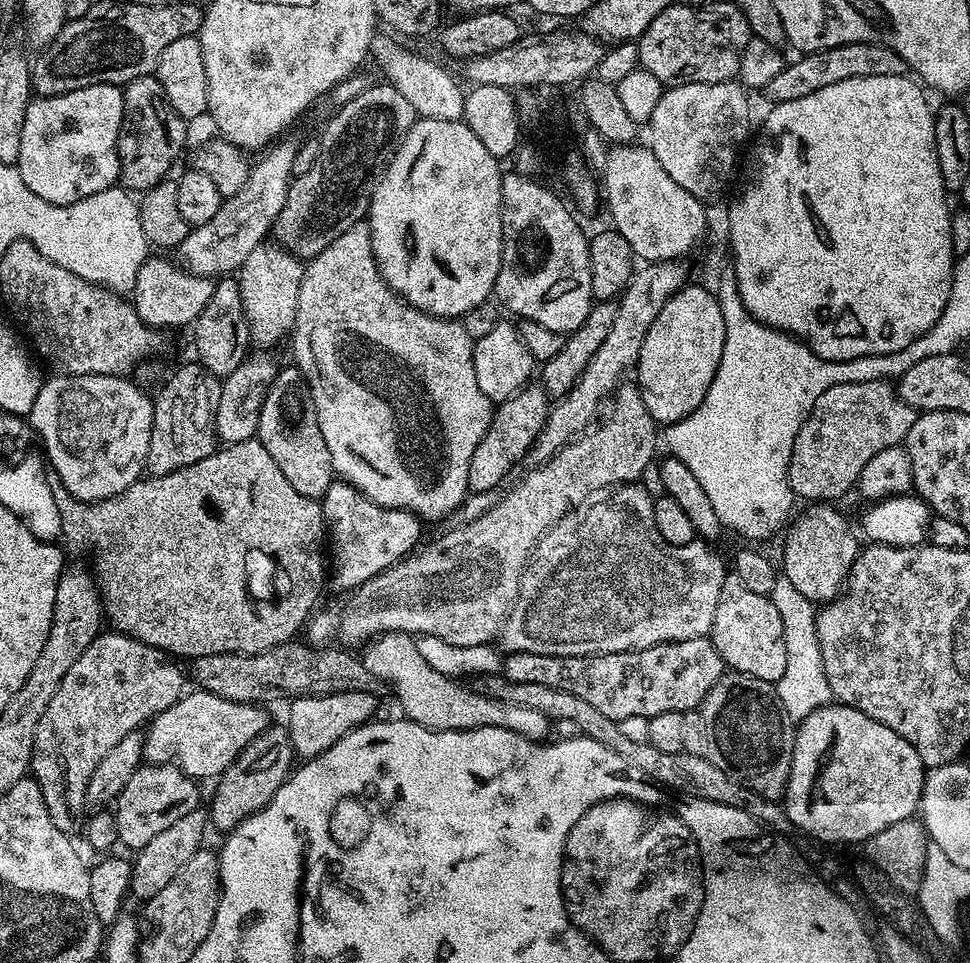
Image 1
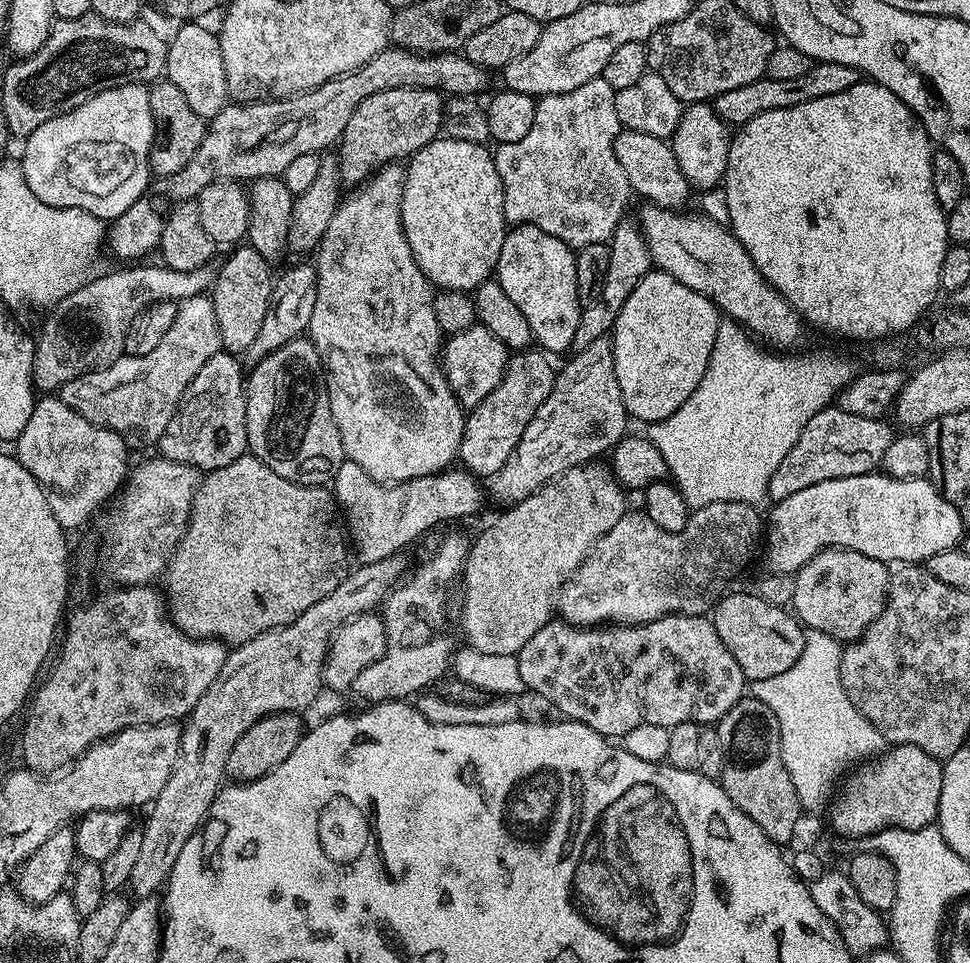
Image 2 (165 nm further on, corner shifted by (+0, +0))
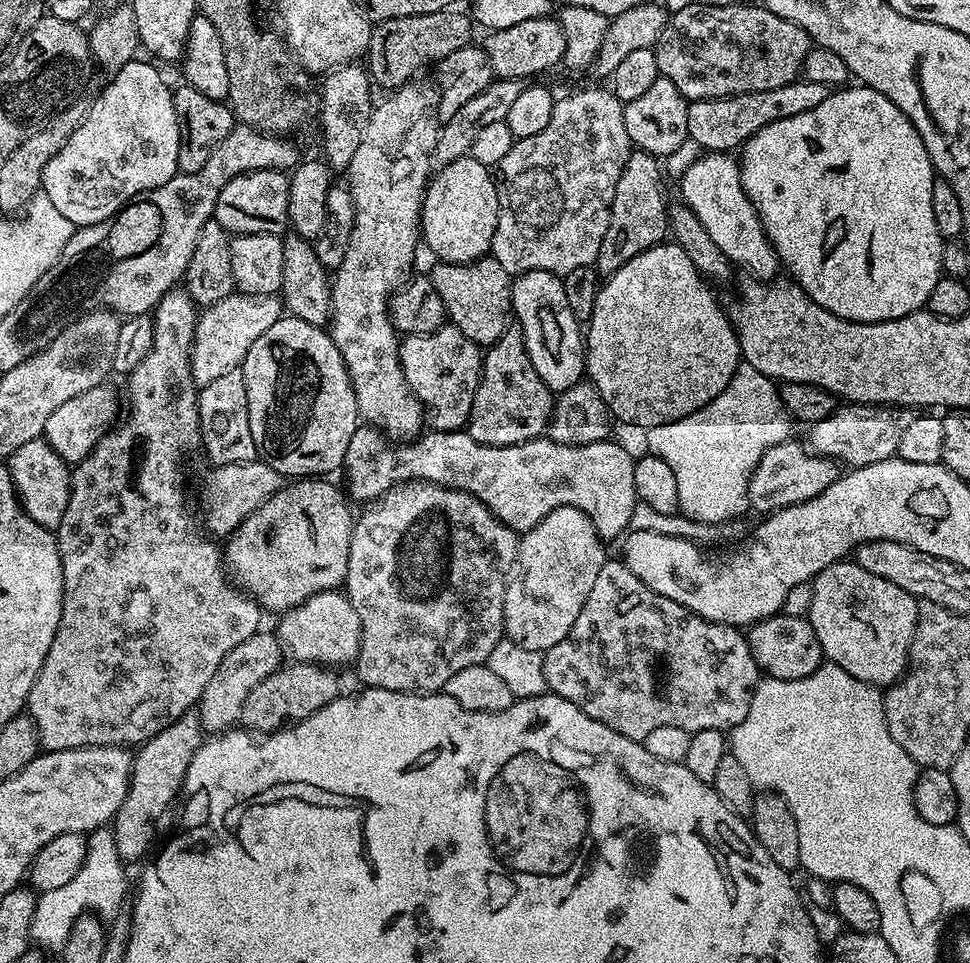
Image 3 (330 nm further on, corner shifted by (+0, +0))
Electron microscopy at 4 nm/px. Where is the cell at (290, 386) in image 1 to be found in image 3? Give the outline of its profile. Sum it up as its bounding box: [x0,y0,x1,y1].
[242,315,361,478]

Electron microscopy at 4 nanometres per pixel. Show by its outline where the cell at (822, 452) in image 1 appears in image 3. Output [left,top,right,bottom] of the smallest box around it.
[748,442,842,514]

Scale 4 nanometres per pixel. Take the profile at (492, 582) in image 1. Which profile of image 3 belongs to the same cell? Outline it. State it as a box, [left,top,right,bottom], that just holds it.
[504,504,606,653]

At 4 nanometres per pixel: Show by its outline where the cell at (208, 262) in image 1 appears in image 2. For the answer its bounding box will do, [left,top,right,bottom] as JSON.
[32,262,214,393]

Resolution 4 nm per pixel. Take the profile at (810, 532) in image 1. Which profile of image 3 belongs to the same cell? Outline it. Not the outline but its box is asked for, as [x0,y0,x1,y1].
[806,558,920,690]

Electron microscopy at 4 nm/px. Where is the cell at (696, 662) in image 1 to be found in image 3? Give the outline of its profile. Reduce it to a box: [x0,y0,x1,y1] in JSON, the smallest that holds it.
[543,559,762,742]

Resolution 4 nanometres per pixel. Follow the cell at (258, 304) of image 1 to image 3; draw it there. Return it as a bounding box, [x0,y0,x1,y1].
[318,62,374,170]

